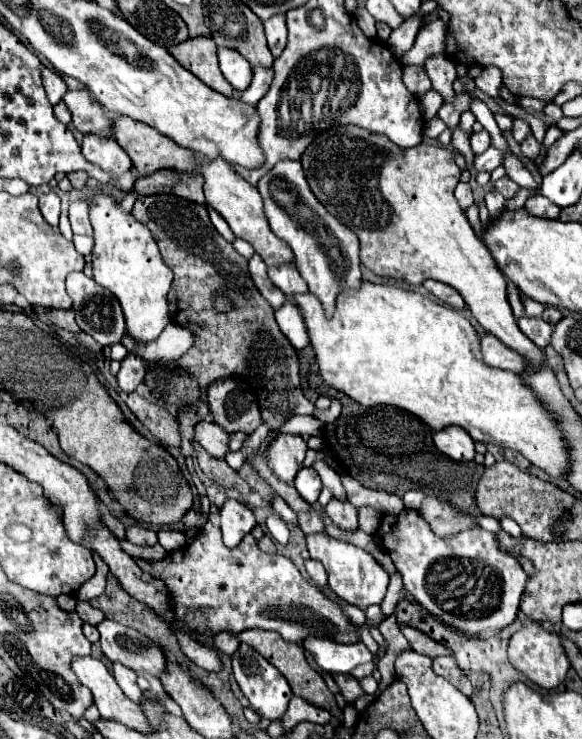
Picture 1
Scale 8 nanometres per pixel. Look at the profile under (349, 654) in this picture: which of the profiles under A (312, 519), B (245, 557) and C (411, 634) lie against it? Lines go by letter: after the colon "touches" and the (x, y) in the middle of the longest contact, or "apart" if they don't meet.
A: apart
B: touches (329, 640)
C: apart

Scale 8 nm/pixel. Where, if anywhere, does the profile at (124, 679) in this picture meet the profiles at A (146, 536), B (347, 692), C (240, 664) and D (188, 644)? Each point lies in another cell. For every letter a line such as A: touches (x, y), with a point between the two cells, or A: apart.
A: apart
B: apart
C: apart
D: apart

